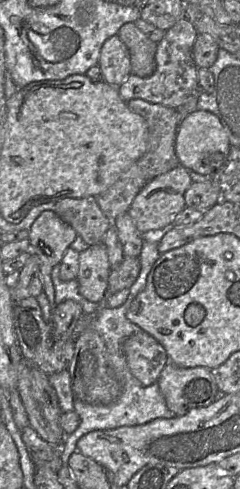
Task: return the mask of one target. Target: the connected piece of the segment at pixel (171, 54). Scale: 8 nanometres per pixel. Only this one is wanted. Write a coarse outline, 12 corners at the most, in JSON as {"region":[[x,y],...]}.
{"region":[[181,17],[157,44],[156,68],[118,87],[178,109],[199,95],[192,49],[198,32]]}

